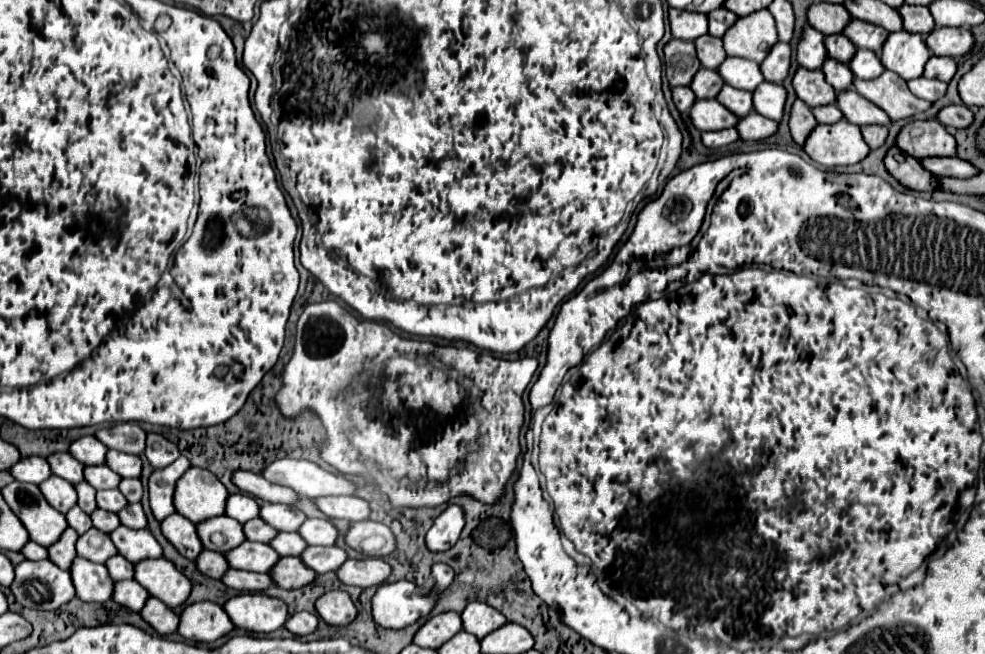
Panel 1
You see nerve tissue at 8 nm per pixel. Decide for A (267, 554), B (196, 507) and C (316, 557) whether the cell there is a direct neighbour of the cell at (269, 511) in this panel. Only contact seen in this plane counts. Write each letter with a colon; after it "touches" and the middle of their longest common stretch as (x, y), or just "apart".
A: apart
B: apart
C: apart

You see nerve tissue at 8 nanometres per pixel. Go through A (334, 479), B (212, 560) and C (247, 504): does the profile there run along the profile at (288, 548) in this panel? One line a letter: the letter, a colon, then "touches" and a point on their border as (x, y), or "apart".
A: apart
B: apart
C: apart

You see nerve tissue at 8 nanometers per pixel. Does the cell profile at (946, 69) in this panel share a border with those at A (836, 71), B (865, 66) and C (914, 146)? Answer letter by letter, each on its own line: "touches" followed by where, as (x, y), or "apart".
A: apart
B: apart
C: apart

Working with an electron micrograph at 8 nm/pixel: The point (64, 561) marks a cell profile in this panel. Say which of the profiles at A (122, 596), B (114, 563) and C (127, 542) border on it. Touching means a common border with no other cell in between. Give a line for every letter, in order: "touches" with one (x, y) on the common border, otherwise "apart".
A: apart
B: apart
C: apart

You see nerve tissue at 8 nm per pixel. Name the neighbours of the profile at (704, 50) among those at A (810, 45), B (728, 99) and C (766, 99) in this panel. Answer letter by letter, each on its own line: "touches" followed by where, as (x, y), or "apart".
A: apart
B: apart
C: apart

